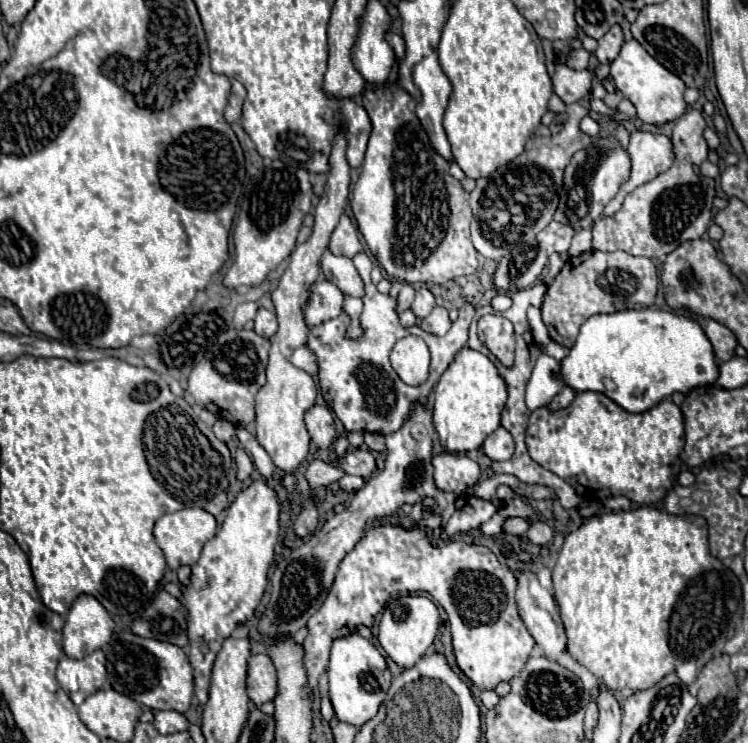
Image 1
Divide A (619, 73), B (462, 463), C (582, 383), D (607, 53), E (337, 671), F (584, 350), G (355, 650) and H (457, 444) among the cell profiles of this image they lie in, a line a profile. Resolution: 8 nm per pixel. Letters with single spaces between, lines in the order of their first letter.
A
B
C F
D
E G
H

